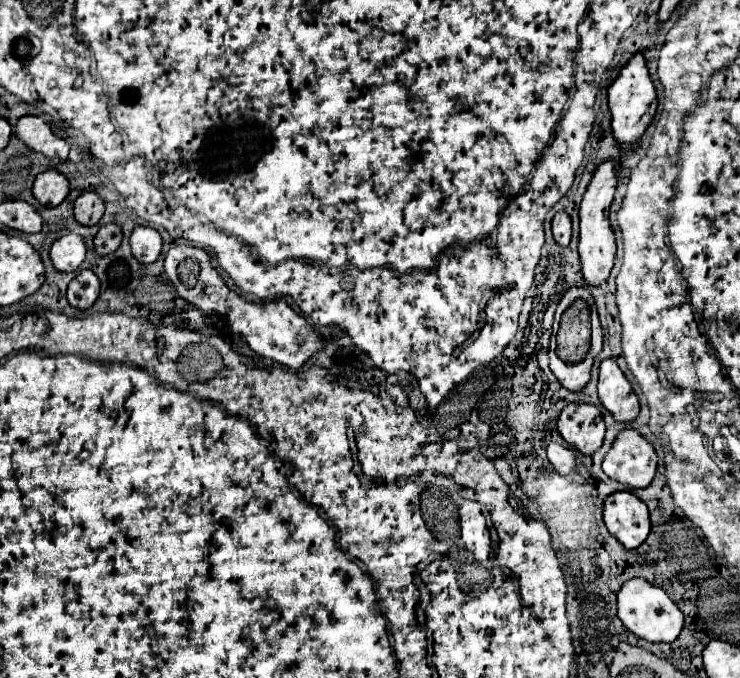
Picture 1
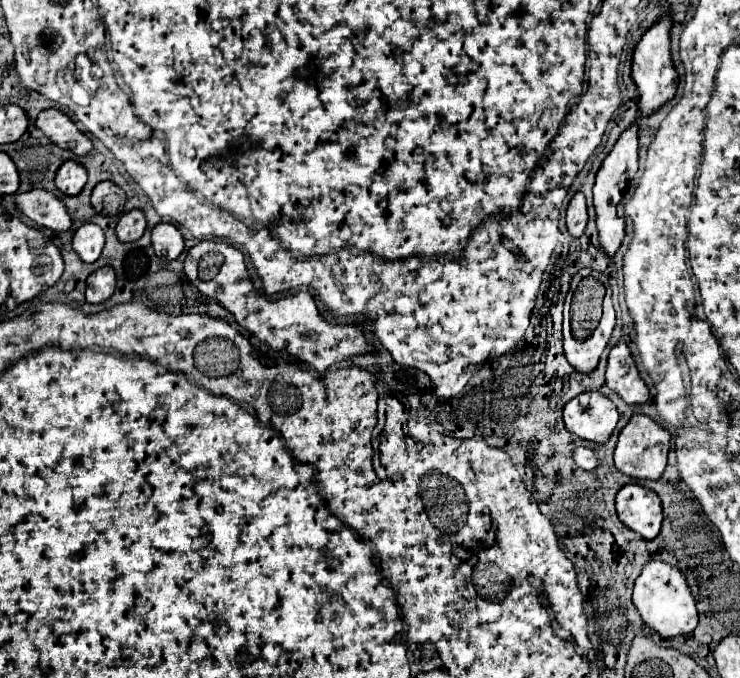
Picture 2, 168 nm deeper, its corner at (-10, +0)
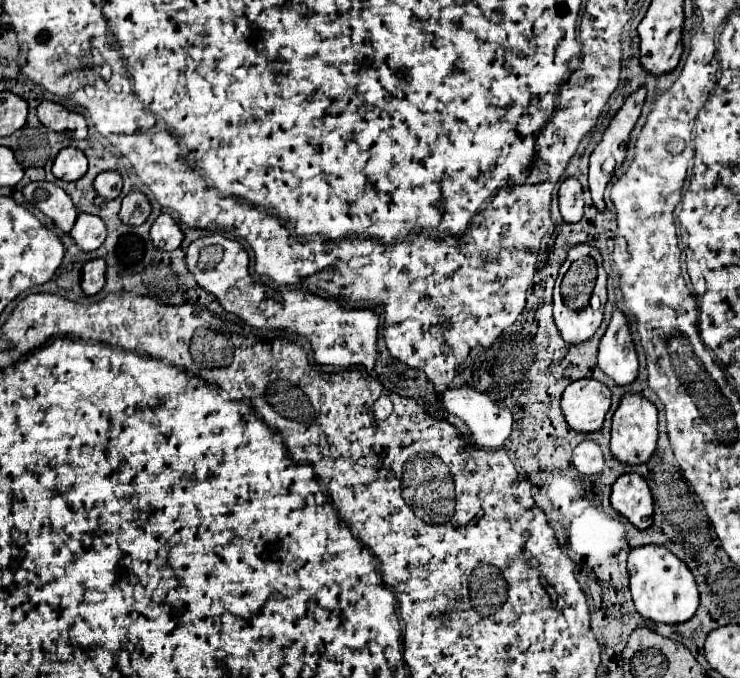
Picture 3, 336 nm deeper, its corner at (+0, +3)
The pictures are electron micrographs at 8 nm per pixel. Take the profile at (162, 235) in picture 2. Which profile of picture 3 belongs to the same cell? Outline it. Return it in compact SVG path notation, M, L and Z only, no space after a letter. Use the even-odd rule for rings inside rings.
M162 213L152 229L150 229L150 235L152 235L152 243L156 249L162 249L162 251L174 251L180 247L182 239L184 239L184 233L180 229L180 225L176 223L176 219L168 213Z

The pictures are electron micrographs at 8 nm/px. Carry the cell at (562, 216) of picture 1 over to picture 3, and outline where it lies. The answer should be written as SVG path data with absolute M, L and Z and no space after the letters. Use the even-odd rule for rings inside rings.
M570 177L560 185L558 203L560 203L560 211L566 223L578 223L582 219L584 197L582 197L582 185L578 179Z

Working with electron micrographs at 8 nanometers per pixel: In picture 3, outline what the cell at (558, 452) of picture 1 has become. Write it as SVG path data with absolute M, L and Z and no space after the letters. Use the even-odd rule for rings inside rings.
M582 441L580 445L576 445L572 459L574 459L576 469L582 475L596 475L596 473L602 473L606 467L604 453L600 445L594 441Z

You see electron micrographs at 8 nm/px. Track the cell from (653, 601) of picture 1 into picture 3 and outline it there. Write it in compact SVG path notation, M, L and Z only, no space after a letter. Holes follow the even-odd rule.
M642 545L632 549L628 555L628 573L634 605L644 619L654 623L684 623L696 613L700 593L694 575L680 557L662 545Z

